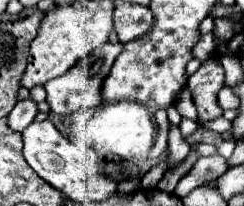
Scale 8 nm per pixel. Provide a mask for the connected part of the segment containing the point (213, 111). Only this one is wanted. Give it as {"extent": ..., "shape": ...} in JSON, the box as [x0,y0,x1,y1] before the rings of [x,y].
{"extent":[187,58,223,128],"shape":[[[209,58],[201,68],[187,80],[193,102],[197,106],[197,124],[203,128],[207,122],[223,116],[217,104],[217,94],[223,88],[223,66],[217,58]]]}

